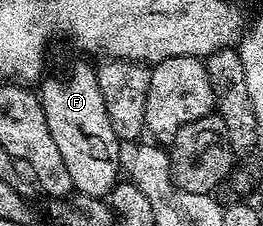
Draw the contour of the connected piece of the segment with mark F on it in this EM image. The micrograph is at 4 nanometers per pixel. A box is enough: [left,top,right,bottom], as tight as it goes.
[39,59,123,199]

